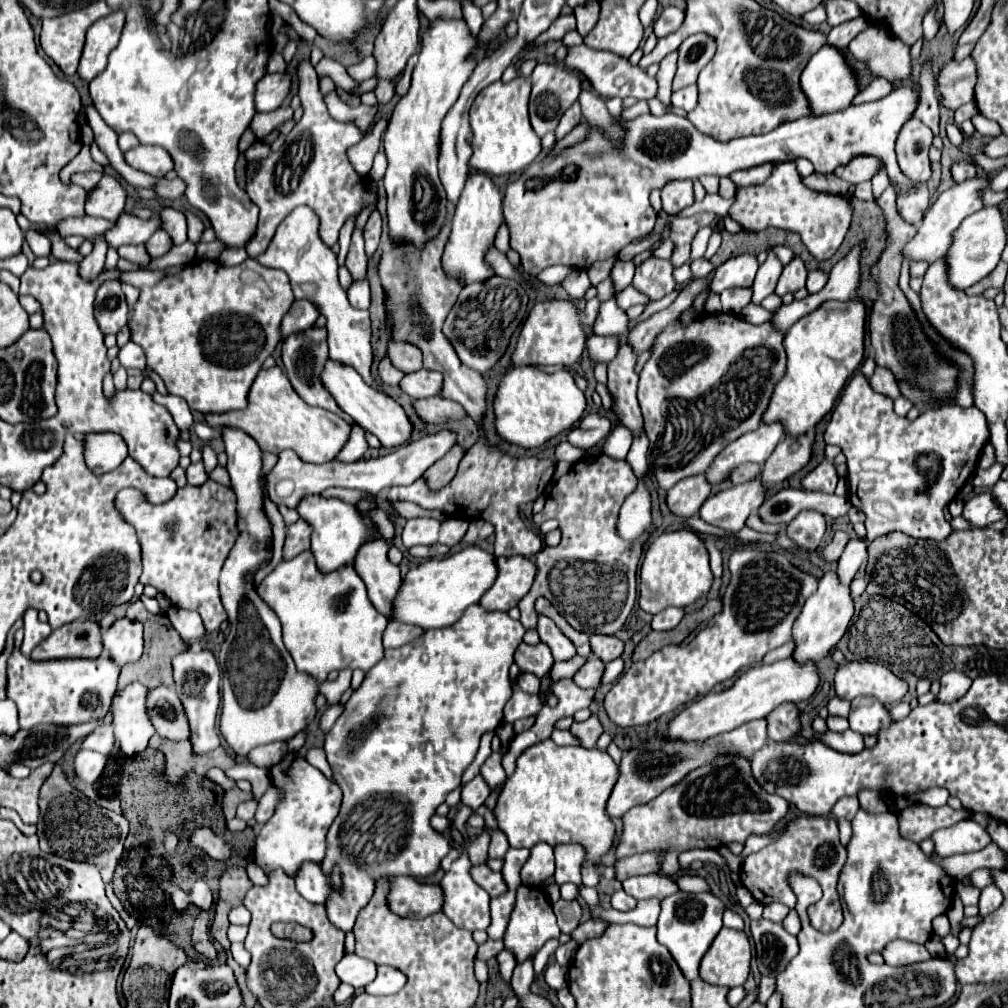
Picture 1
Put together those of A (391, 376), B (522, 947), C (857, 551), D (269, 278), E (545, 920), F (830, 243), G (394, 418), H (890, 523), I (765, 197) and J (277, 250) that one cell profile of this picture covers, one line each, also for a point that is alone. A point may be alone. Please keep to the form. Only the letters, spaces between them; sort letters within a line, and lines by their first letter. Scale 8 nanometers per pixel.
A
B E
C
D
F I
G
H
J

